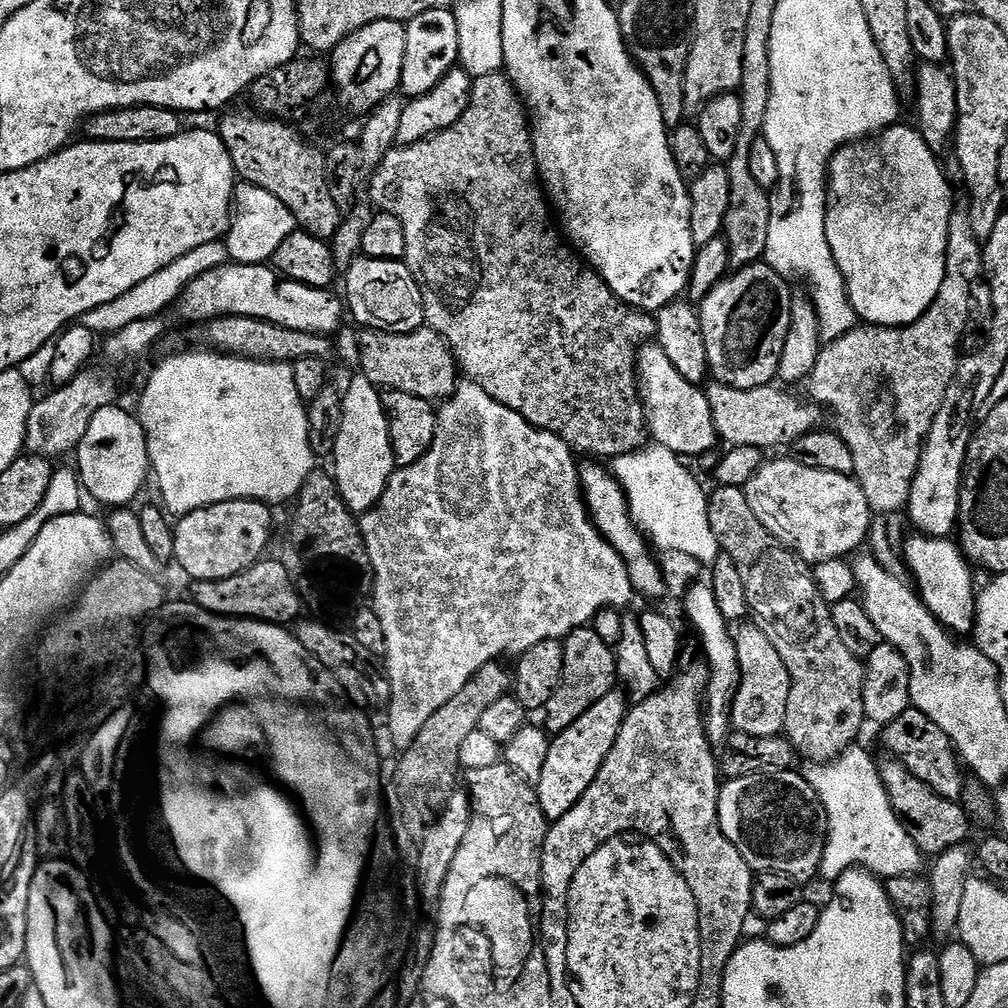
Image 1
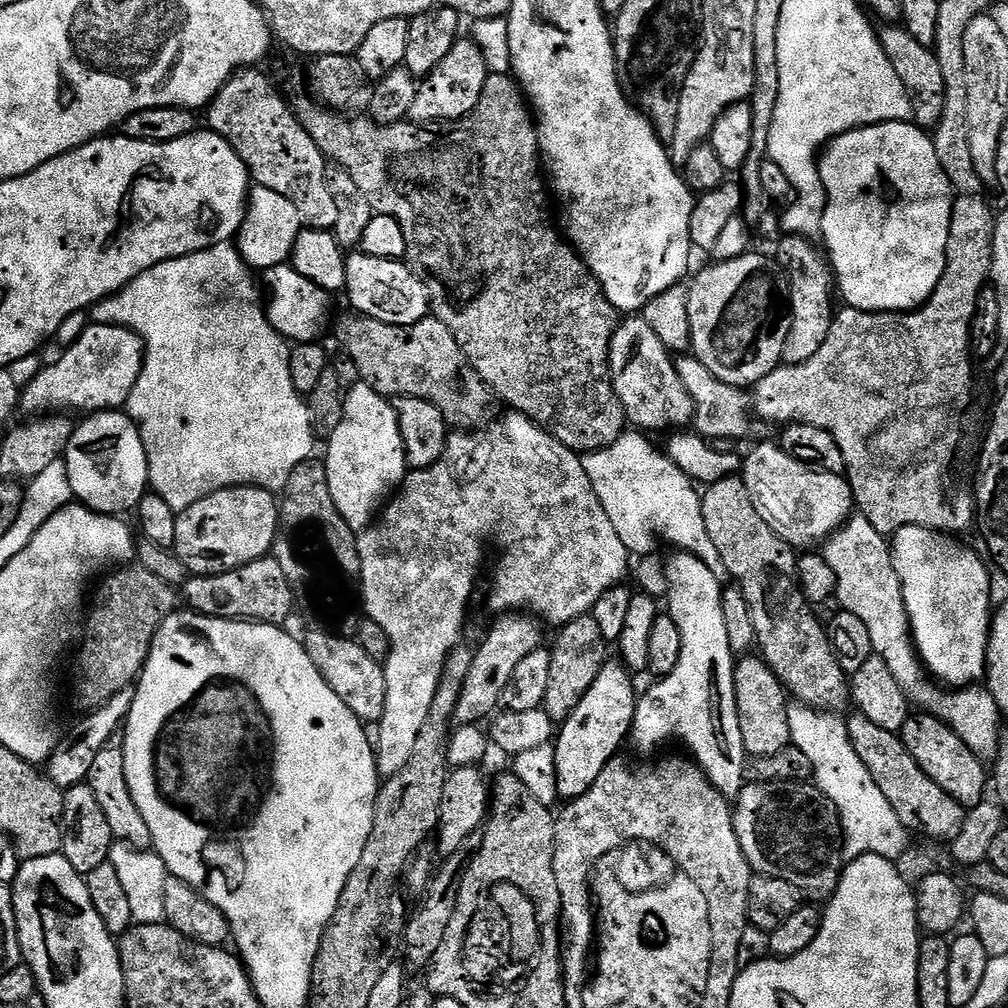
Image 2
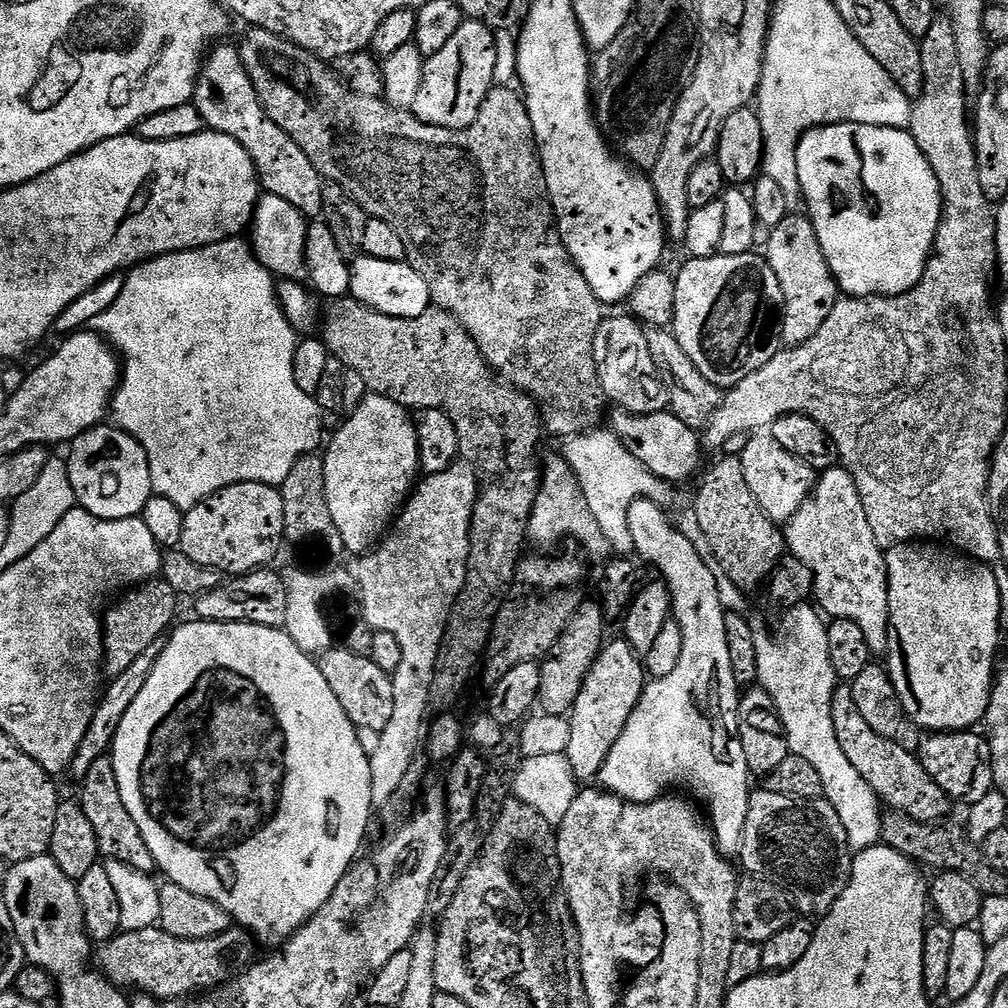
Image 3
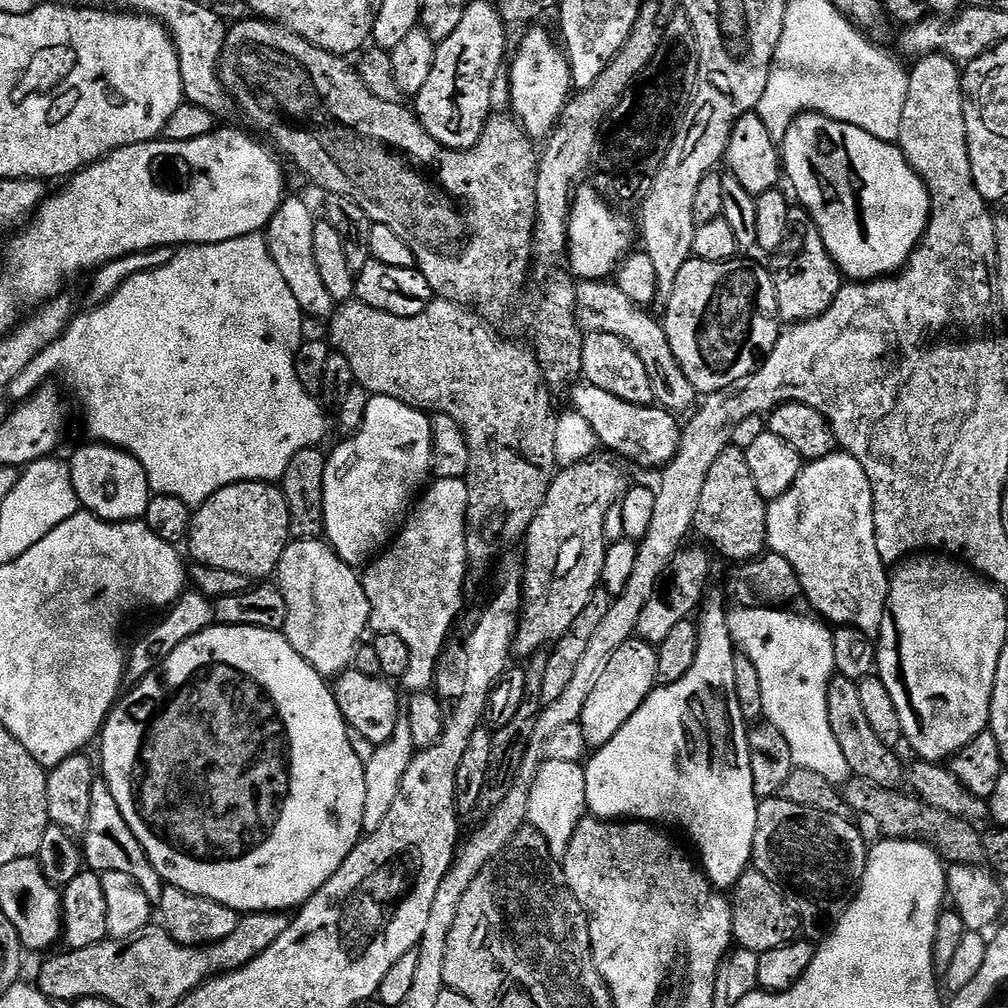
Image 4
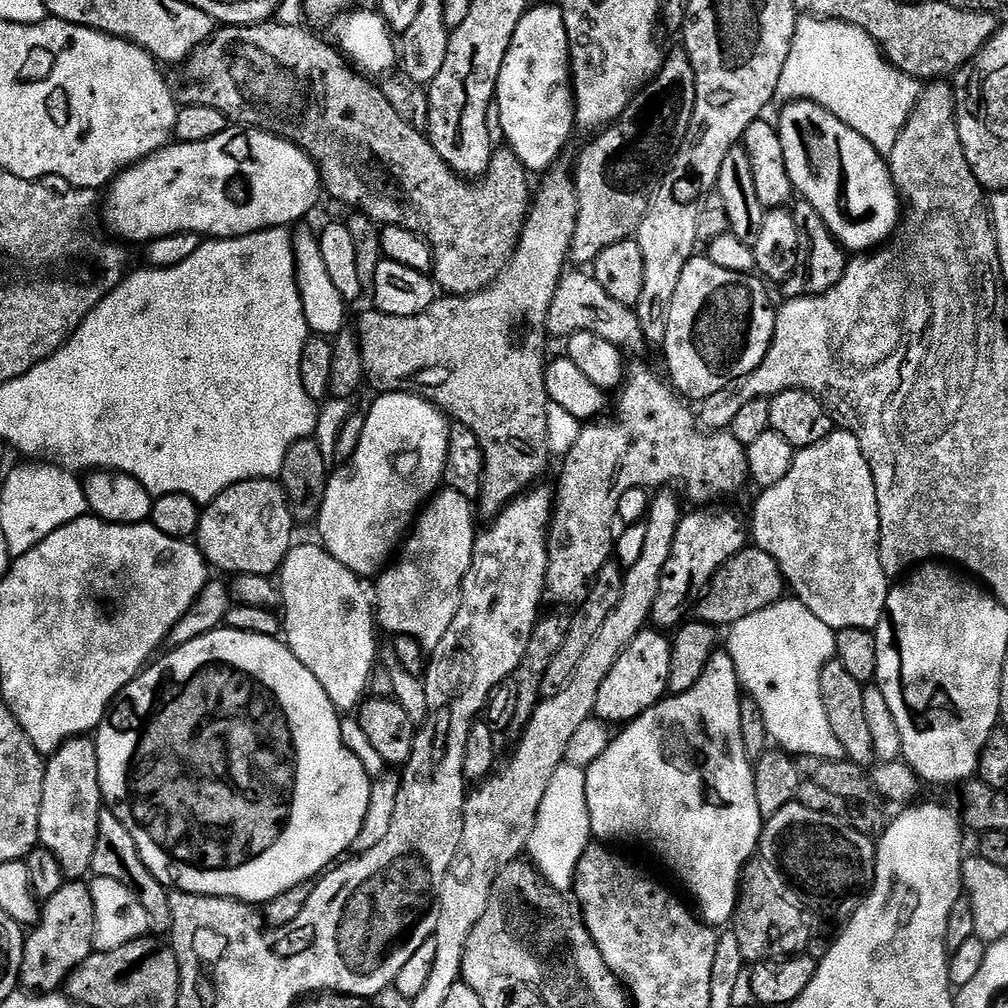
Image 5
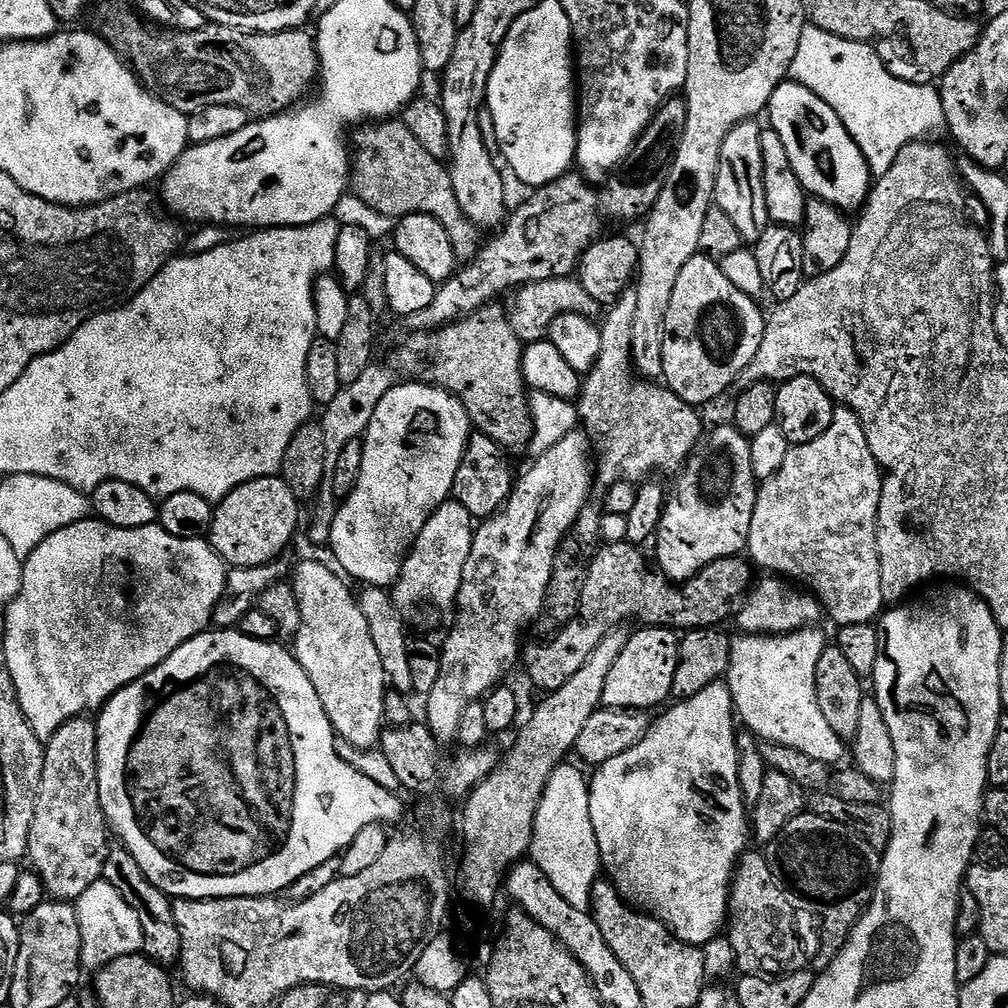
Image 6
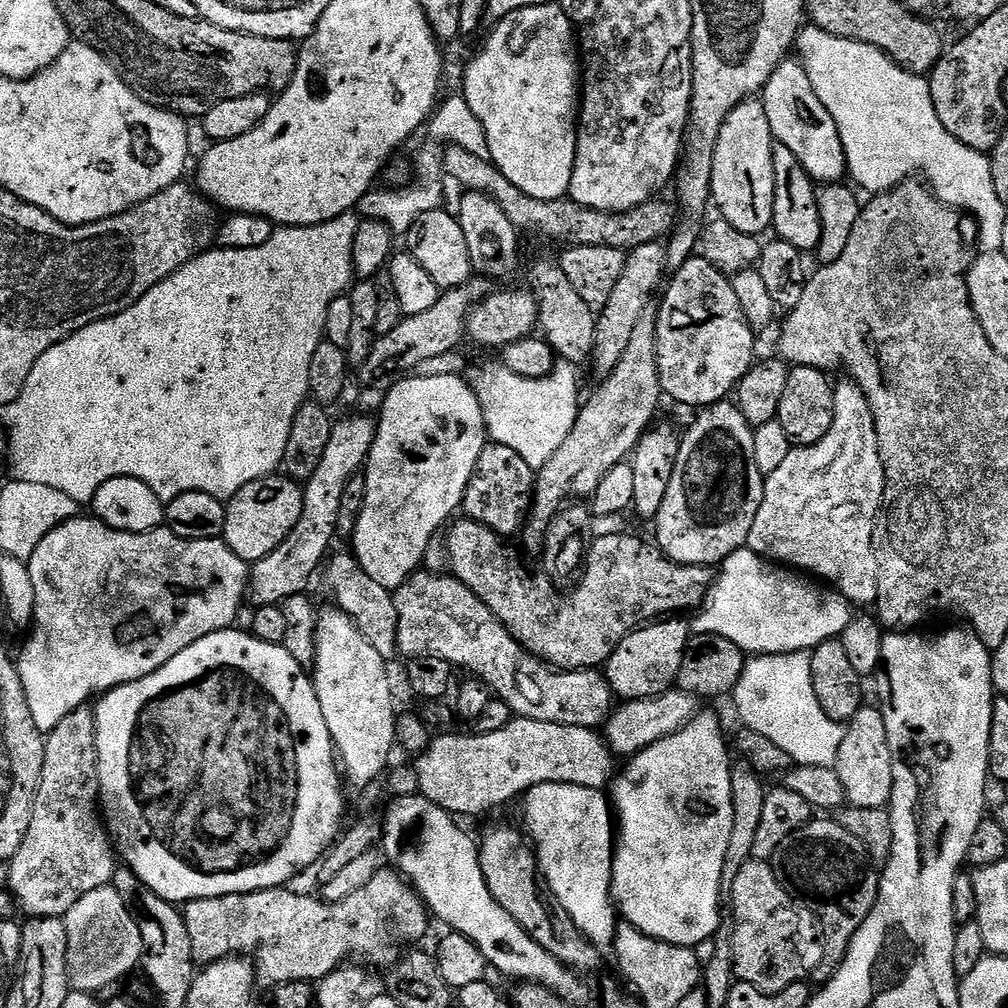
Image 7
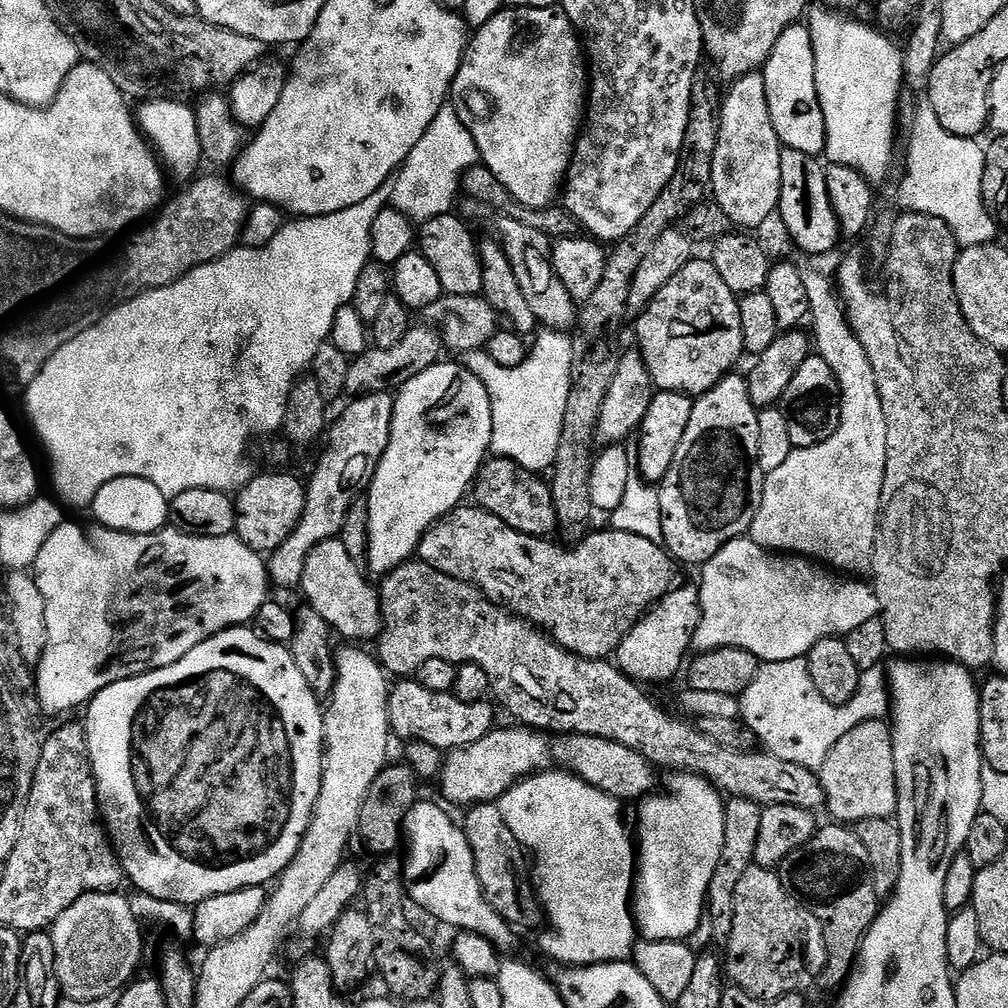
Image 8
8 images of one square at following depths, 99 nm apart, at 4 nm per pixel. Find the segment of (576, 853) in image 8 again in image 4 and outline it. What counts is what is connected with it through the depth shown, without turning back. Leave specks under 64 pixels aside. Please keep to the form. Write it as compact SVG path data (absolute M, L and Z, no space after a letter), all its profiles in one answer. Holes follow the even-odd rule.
M545 759L536 772L528 795L528 824L546 838L553 856L557 858L564 857L570 838L574 838L574 830L586 816L588 803L584 769L583 763Z

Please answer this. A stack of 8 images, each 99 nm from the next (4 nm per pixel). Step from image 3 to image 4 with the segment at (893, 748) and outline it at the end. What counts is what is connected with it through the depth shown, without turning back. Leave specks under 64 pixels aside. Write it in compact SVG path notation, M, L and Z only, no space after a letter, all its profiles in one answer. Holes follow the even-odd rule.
M833 675L832 681L828 683L828 693L826 694L826 710L830 714L830 730L834 730L834 738L838 738L838 746L842 746L842 754L846 757L849 773L853 777L874 782L880 788L896 788L905 779L906 772L900 768L900 760L895 755L893 749L887 748L885 744L874 734L874 729L870 727L870 722L866 722L866 713L862 711L862 698L858 698L860 689L857 681L846 678L845 676Z

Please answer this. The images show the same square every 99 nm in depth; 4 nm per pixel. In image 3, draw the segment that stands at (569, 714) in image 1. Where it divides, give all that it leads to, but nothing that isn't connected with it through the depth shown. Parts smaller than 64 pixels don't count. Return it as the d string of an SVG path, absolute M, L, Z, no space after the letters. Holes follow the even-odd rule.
M585 599L570 618L568 629L564 631L562 638L558 638L556 645L548 651L540 664L542 686L538 708L543 715L567 717L571 713L574 702L578 702L578 694L582 694L582 682L586 682L586 674L590 674L606 643L604 627L604 611L600 609L599 603L595 599Z

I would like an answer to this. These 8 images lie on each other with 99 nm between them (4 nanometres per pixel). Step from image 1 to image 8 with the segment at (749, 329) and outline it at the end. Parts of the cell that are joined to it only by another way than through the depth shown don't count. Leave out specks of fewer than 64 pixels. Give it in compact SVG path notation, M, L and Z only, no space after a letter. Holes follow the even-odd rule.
M693 258L684 269L666 283L647 309L635 317L636 344L650 370L653 385L661 392L683 392L699 398L733 371L740 356L745 355L742 338L742 314L737 293L722 282L722 274L707 259Z

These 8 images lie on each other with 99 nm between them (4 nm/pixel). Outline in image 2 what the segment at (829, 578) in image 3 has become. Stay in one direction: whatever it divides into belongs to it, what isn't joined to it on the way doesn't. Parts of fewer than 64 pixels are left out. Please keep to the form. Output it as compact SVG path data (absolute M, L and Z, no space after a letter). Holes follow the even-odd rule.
M856 514L828 537L823 545L822 555L830 564L830 570L834 570L835 599L840 600L839 607L862 618L866 630L870 630L873 653L883 656L904 691L908 693L909 701L913 705L921 704L925 713L936 716L952 728L954 734L958 734L958 738L962 738L962 742L970 746L978 759L985 762L995 761L1002 735L1002 713L998 702L987 687L969 686L959 690L945 690L926 675L915 647L909 643L910 625L902 598L902 586L894 570L892 549L886 537L874 530L866 517Z

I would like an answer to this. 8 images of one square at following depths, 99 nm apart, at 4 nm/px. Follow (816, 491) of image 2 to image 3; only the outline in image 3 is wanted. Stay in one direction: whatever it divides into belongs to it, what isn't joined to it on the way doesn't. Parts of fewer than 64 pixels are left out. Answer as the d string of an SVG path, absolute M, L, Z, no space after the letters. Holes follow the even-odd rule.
M752 434L746 450L741 452L739 458L751 493L758 500L759 506L762 506L762 510L779 526L794 518L794 514L798 514L800 507L816 489L818 473L806 466L806 462L794 458L794 454L784 450L771 434Z

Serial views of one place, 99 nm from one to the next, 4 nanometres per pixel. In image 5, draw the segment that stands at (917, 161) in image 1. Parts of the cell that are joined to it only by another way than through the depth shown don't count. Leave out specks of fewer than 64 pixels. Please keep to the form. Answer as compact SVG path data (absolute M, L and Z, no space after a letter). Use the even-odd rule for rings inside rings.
M809 100L785 103L780 112L778 127L782 138L782 154L786 154L786 170L793 189L822 214L822 222L832 237L852 254L867 254L892 239L902 220L902 201L892 181L888 161L869 142L867 136L858 134L833 112L828 112Z

